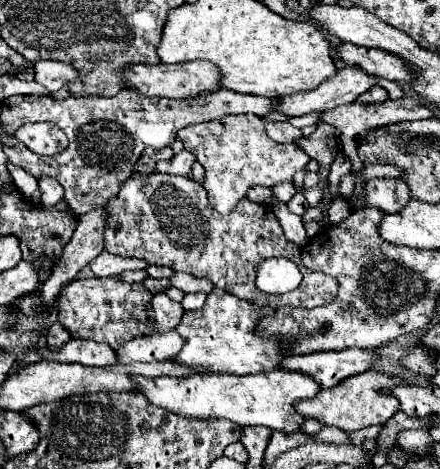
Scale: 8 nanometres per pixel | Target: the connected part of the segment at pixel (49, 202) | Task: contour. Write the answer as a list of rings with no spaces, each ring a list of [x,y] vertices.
[[[40,179],[38,187],[40,187],[40,203],[44,207],[54,207],[64,197],[62,185],[58,185],[58,181],[54,179]]]

